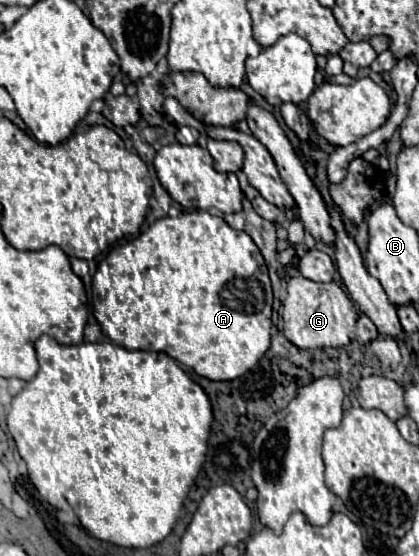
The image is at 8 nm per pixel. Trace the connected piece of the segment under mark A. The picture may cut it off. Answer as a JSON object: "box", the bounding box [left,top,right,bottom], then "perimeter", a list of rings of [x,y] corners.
{"box":[92,210,272,380],"perimeter":[[[196,210],[196,212],[182,212],[176,218],[164,216],[156,220],[146,232],[142,232],[138,238],[132,242],[126,242],[122,246],[116,246],[114,250],[108,252],[108,256],[100,262],[98,270],[92,278],[92,306],[94,306],[94,316],[102,330],[110,336],[110,340],[118,346],[124,346],[128,350],[152,350],[152,352],[166,352],[172,356],[176,362],[194,368],[196,374],[210,378],[210,380],[234,380],[252,370],[258,360],[264,356],[264,352],[270,346],[270,326],[272,326],[272,288],[270,288],[270,278],[264,258],[258,250],[258,246],[252,242],[252,238],[246,232],[238,232],[230,228],[224,218],[212,216],[206,210]]]}

